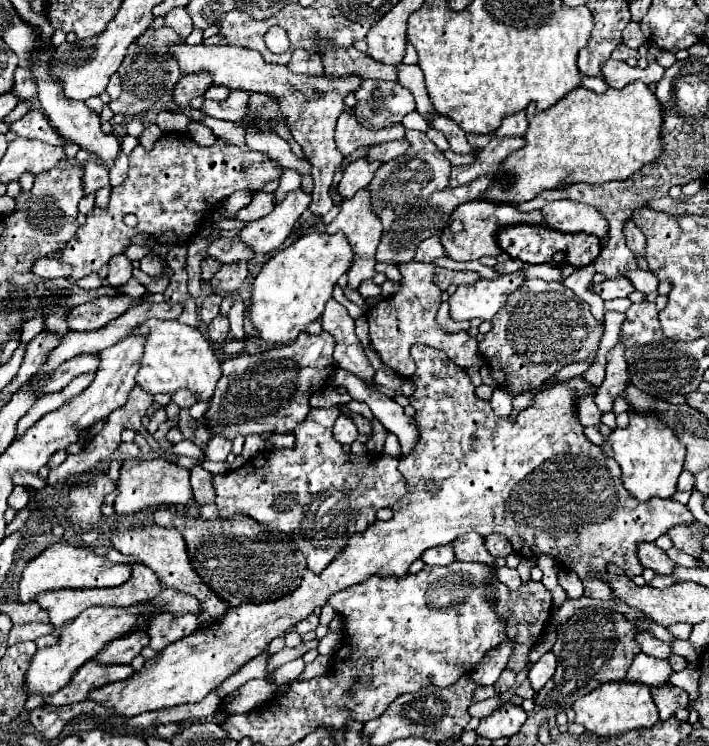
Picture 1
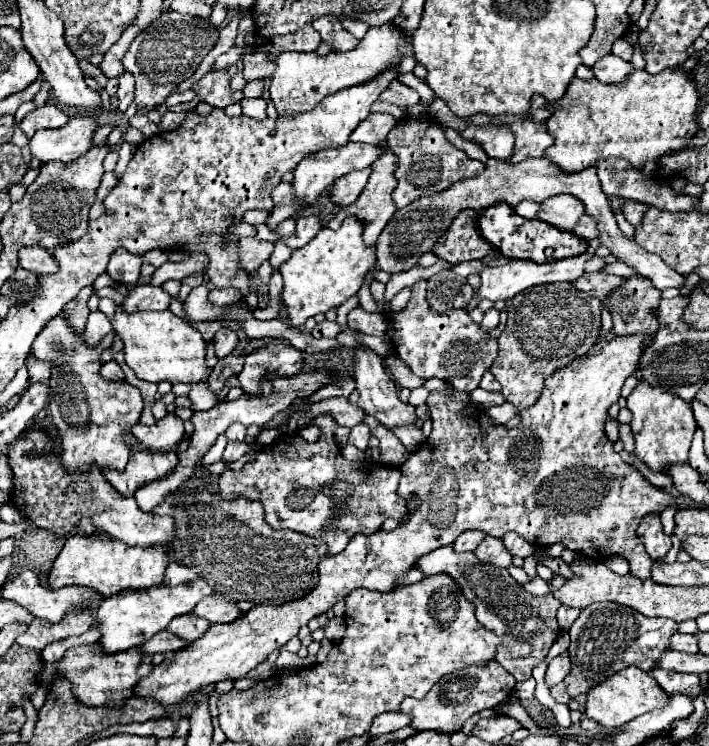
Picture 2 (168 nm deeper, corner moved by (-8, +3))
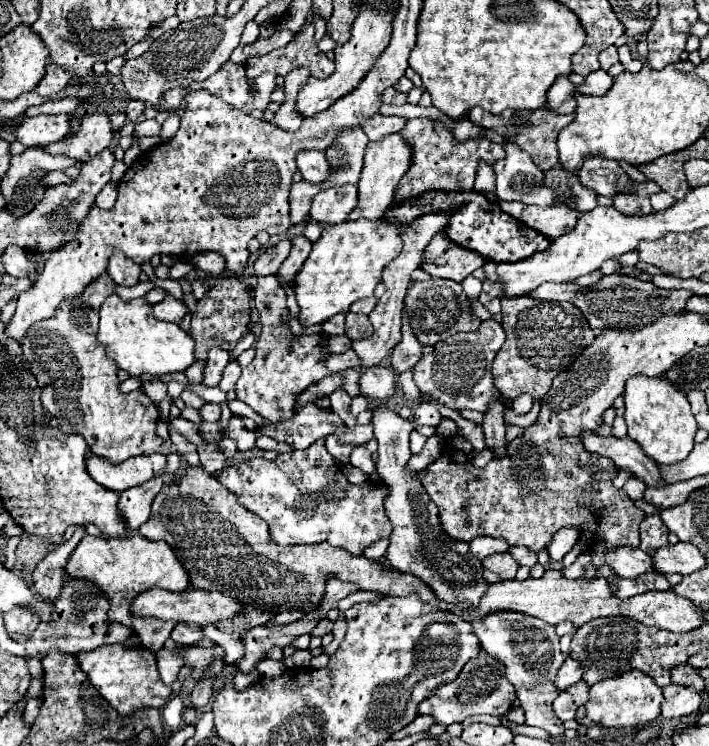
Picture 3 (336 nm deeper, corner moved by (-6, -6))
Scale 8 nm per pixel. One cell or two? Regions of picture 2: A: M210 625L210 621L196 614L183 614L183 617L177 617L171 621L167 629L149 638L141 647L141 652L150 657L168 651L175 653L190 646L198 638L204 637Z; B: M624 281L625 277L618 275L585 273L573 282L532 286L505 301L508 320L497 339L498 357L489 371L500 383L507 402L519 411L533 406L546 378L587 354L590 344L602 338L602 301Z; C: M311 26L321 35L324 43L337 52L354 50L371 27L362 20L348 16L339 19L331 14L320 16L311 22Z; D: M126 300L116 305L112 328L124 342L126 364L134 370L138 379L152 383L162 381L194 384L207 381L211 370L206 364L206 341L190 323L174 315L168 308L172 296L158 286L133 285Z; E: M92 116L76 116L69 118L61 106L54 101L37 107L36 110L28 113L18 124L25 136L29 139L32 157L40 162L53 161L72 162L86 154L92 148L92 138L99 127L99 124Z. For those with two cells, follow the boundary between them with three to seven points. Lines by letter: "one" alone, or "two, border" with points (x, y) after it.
A: two, border (167, 630), (176, 636), (186, 639), (190, 643)
B: two, border (570, 283), (582, 292), (588, 293), (601, 301)
C: two, border (340, 19), (339, 23), (359, 40)
D: two, border (121, 304), (129, 312), (168, 309)
E: two, border (70, 120), (60, 127), (39, 129), (29, 139)

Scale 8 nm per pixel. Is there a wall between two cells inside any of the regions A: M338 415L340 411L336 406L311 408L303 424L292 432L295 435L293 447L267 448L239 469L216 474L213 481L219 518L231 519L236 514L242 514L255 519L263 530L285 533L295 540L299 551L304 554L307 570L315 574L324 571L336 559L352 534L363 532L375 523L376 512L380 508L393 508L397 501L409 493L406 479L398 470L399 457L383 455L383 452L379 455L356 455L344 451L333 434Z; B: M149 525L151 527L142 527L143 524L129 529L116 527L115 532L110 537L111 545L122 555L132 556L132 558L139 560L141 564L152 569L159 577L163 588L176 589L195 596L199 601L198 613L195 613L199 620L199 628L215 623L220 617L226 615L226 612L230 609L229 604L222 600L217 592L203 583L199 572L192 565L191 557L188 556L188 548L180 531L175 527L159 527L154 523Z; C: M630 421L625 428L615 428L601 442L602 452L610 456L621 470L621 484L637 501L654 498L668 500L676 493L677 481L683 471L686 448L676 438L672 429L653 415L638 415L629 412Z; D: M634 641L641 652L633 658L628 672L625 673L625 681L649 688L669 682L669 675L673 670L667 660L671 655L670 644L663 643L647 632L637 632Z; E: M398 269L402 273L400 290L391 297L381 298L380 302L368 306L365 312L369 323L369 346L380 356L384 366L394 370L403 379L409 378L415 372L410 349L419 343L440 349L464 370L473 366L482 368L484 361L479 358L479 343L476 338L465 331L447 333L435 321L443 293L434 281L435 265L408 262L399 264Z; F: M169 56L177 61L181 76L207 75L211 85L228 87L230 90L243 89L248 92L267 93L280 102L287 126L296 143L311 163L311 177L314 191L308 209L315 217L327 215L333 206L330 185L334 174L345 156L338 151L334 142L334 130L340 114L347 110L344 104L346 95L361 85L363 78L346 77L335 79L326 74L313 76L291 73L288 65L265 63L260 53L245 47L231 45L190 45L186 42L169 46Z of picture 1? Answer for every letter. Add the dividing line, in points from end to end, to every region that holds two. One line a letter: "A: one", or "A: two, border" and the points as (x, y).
A: one
B: one
C: one
D: two, border (640, 652), (653, 656), (666, 658)
E: one
F: one

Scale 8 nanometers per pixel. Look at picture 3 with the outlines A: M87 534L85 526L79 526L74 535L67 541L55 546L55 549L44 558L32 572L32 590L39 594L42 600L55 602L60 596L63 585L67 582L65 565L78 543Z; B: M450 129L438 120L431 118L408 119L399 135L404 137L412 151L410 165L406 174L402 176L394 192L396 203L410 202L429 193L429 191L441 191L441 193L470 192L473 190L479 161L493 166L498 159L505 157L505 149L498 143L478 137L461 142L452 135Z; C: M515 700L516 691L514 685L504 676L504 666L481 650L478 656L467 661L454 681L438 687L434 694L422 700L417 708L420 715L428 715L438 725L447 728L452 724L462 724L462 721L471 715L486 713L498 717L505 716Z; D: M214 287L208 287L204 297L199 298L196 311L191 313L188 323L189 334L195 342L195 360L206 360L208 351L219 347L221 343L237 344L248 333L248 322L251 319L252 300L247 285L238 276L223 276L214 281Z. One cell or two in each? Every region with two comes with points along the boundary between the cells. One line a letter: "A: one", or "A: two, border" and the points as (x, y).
A: one
B: one
C: one
D: one

